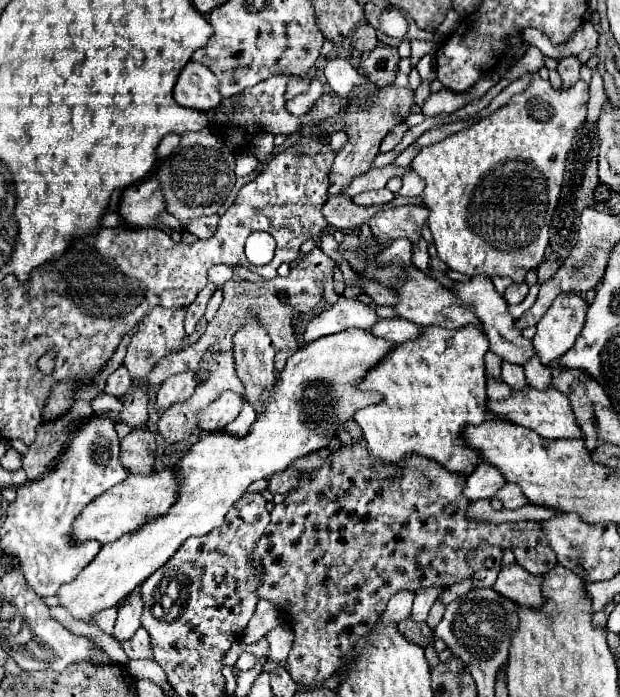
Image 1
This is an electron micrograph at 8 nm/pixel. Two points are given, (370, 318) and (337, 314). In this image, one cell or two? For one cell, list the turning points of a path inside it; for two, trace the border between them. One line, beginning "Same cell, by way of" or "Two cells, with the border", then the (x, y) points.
Same cell, by way of (354, 318)

